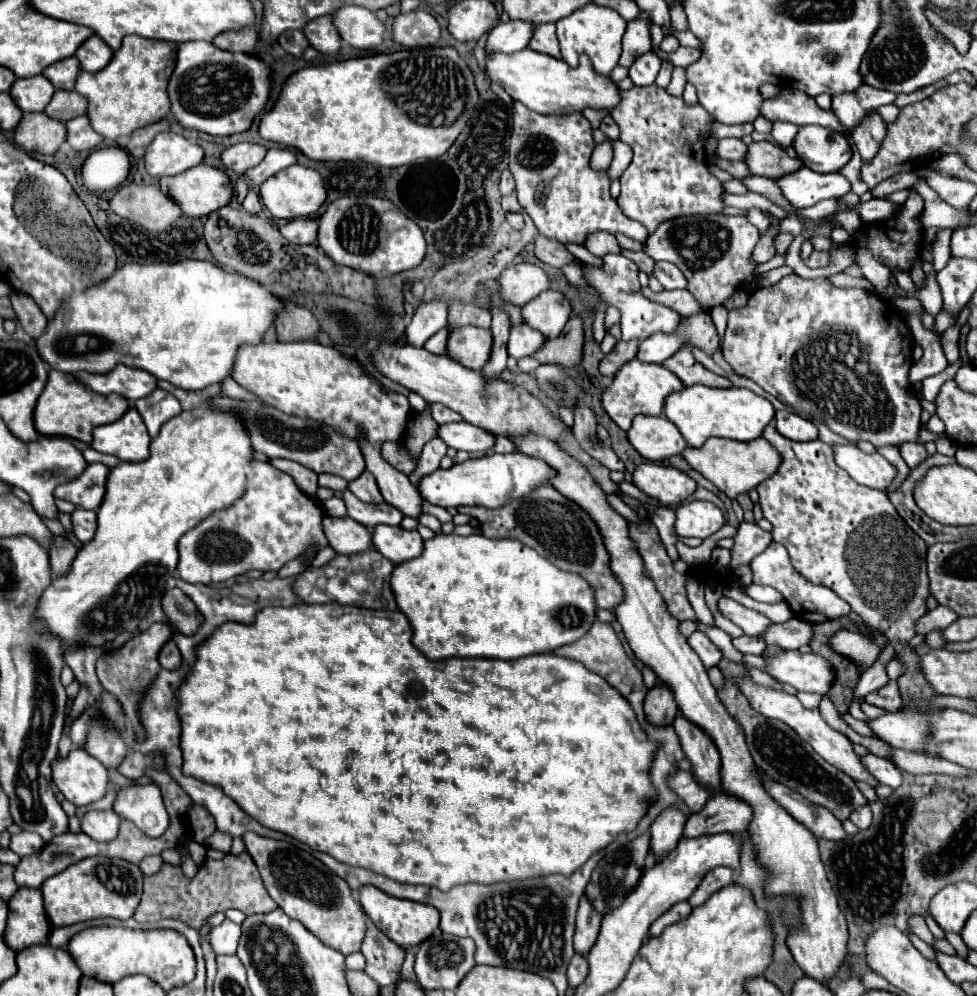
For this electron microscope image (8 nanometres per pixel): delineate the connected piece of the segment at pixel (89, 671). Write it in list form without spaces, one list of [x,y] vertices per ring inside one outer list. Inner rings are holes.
[[[76,647],[76,651],[68,651],[68,655],[64,655],[64,661],[74,671],[76,679],[82,685],[90,687],[92,699],[98,699],[102,693],[102,687],[96,679],[96,671],[94,671],[96,659],[98,659],[96,651],[88,651],[88,647]]]

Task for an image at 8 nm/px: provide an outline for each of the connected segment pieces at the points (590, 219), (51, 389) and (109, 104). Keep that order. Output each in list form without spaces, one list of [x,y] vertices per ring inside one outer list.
[[[512,103],[512,133],[510,133],[510,147],[508,147],[508,171],[516,181],[516,193],[522,209],[530,215],[540,235],[556,239],[560,243],[576,243],[584,245],[592,233],[606,231],[610,235],[626,235],[636,241],[644,241],[648,231],[642,223],[628,219],[622,215],[618,203],[610,197],[610,181],[606,171],[592,171],[588,161],[594,151],[592,127],[582,113],[576,115],[540,115],[524,107],[522,103]]]
[[[52,369],[48,373],[48,383],[38,399],[34,409],[34,425],[40,435],[56,435],[56,437],[74,437],[84,443],[92,441],[92,429],[98,425],[106,425],[118,421],[130,403],[120,395],[100,395],[90,391],[88,387],[80,385],[72,375],[60,373]]]
[[[126,35],[122,47],[114,53],[110,63],[98,73],[80,71],[76,91],[88,99],[88,119],[92,129],[108,139],[130,135],[132,131],[150,123],[162,121],[170,111],[166,93],[168,79],[174,71],[178,45],[162,40],[140,39],[140,35]]]

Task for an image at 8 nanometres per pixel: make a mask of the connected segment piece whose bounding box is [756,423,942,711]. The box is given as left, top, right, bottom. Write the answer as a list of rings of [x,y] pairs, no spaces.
[[[768,423],[762,437],[768,439],[768,443],[774,443],[782,457],[776,475],[764,479],[764,483],[756,487],[764,517],[772,523],[774,541],[788,549],[794,569],[804,579],[810,579],[810,583],[816,585],[824,585],[842,597],[872,631],[888,639],[894,655],[900,655],[900,659],[908,663],[908,675],[900,675],[898,679],[904,707],[912,707],[912,711],[942,711],[940,707],[932,705],[932,699],[938,693],[932,691],[932,685],[920,675],[920,655],[910,645],[910,641],[916,637],[916,619],[926,613],[926,599],[930,595],[926,573],[926,543],[904,523],[884,491],[858,485],[842,467],[836,467],[830,445],[822,443],[820,439],[808,443],[790,441],[780,435],[772,423]]]

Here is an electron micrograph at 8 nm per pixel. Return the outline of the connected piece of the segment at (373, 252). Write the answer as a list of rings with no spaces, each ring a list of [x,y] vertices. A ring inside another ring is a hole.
[[[374,195],[340,197],[332,201],[320,217],[318,245],[334,263],[352,267],[366,275],[394,275],[414,269],[426,253],[426,241],[420,227],[416,227],[416,223],[412,223],[412,219],[408,219],[388,199]]]

